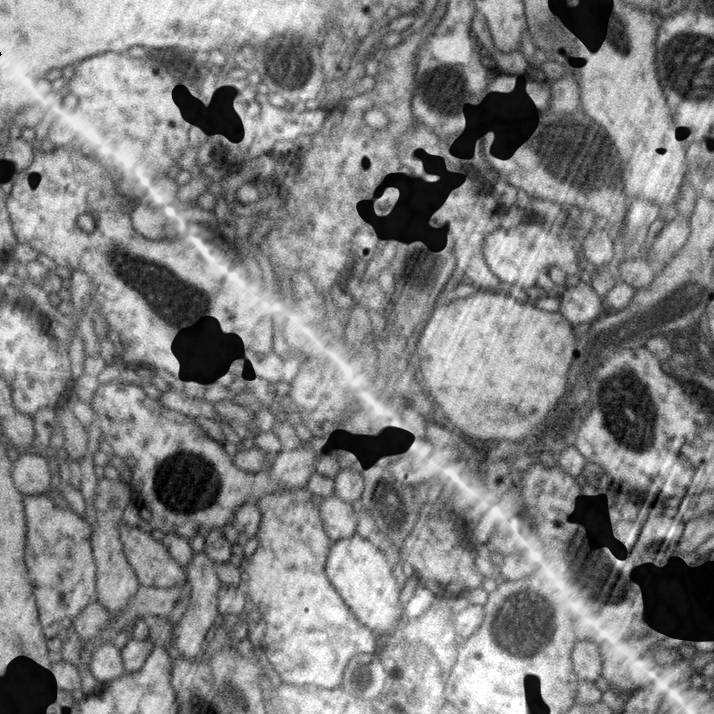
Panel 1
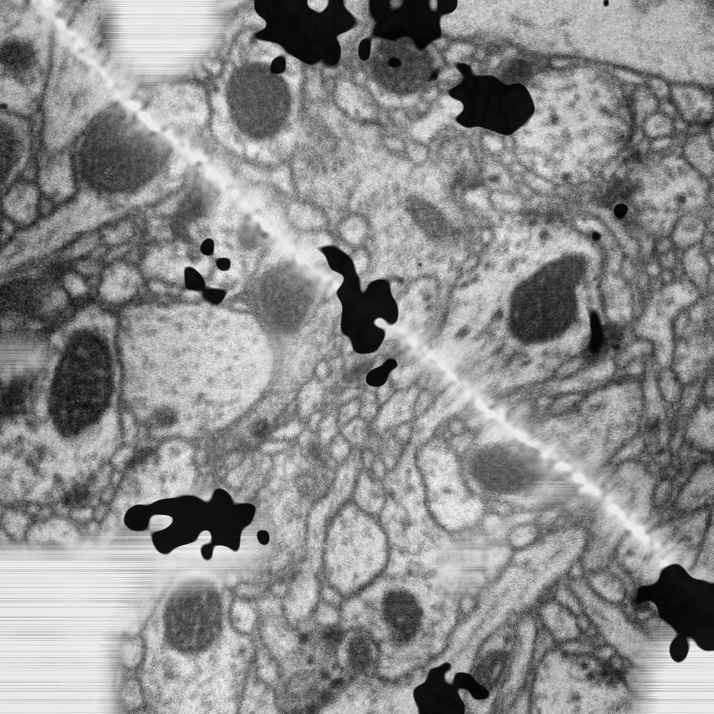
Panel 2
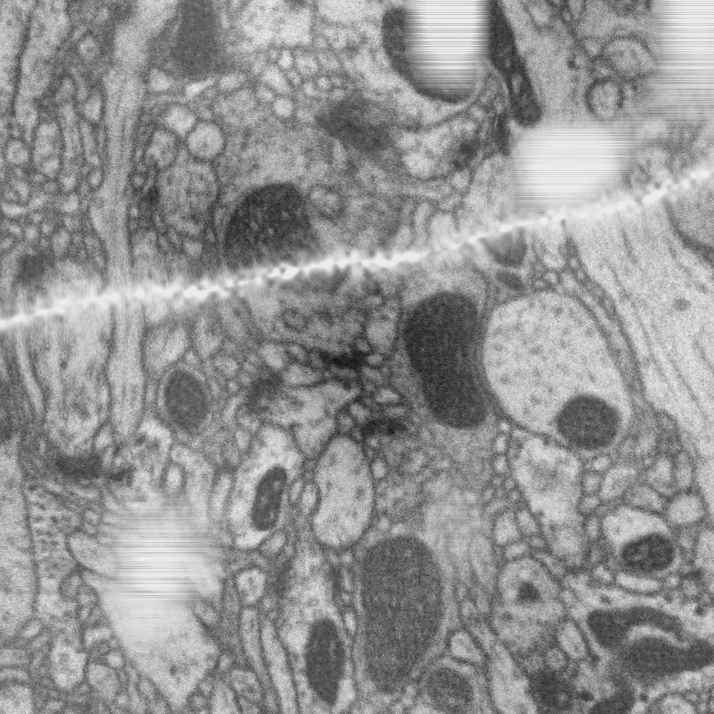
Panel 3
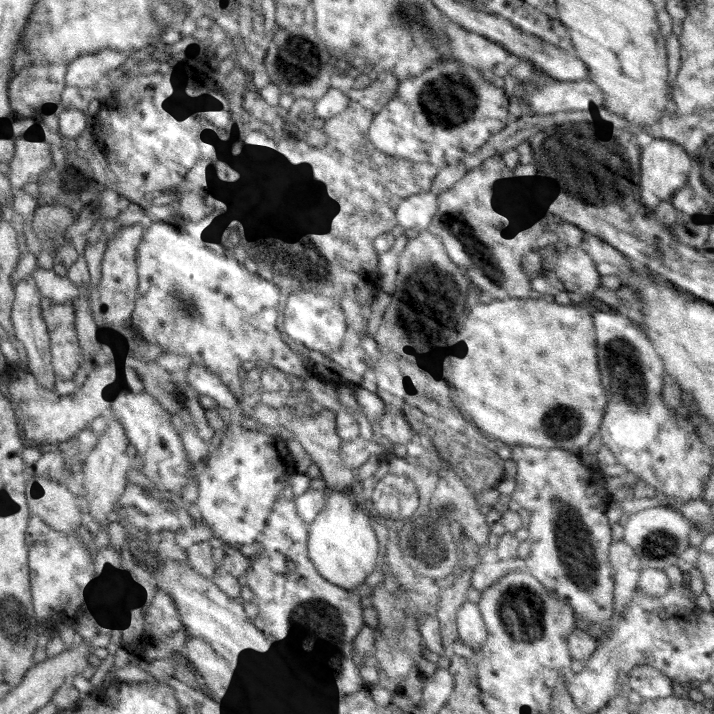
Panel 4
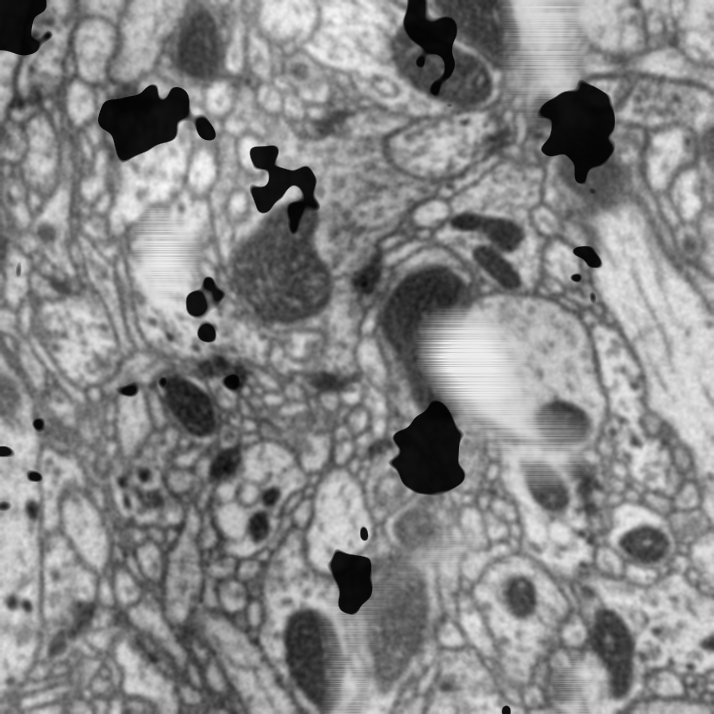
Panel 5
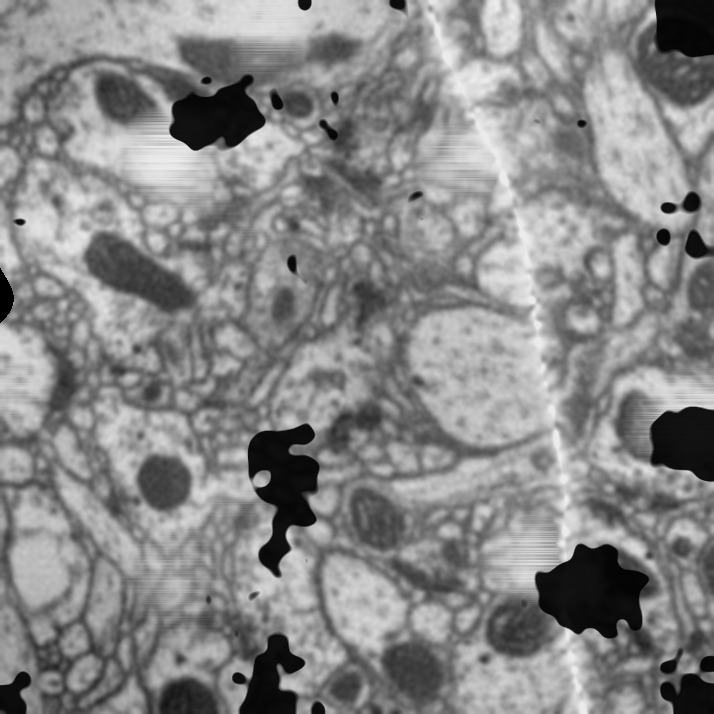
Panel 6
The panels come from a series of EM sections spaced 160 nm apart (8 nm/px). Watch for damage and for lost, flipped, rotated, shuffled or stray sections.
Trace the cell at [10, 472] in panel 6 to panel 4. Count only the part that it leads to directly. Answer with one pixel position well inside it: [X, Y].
[57, 505]

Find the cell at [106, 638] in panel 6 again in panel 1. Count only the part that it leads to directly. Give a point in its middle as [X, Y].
[116, 583]

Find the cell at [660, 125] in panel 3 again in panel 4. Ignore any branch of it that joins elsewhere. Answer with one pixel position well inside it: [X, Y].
[664, 166]

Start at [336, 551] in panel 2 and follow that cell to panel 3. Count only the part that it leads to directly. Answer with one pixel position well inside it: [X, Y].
[345, 509]

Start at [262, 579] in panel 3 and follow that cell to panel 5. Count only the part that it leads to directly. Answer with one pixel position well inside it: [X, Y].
[233, 598]

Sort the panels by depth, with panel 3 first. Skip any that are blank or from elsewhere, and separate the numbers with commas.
3, 5, 4, 2, 1, 6

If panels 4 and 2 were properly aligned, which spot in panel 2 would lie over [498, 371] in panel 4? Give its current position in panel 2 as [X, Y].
[215, 366]

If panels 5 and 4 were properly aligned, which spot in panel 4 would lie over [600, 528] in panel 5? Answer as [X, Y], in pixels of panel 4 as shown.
[610, 529]

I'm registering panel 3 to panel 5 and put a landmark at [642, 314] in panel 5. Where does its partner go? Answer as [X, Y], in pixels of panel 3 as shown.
[631, 284]

